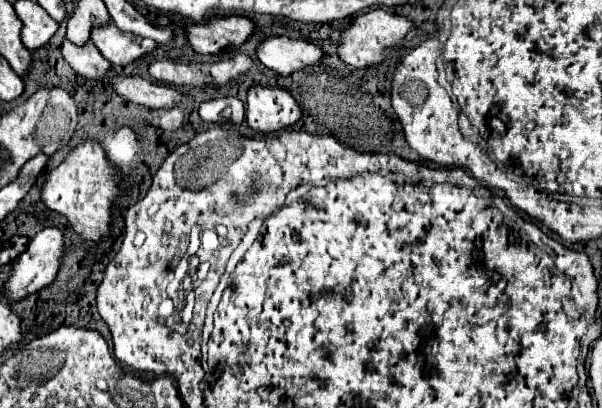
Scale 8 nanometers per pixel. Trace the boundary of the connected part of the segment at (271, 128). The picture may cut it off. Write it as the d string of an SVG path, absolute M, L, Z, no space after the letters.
M251 87L245 117L255 133L277 133L293 127L303 111L299 103L281 87Z

